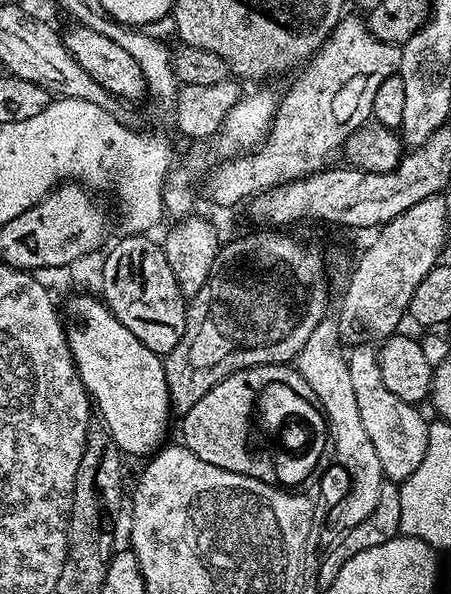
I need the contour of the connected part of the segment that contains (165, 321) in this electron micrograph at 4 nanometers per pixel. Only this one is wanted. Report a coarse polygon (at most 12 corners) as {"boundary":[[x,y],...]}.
{"boundary":[[124,235],[107,250],[102,300],[167,355],[186,298],[163,244]]}

